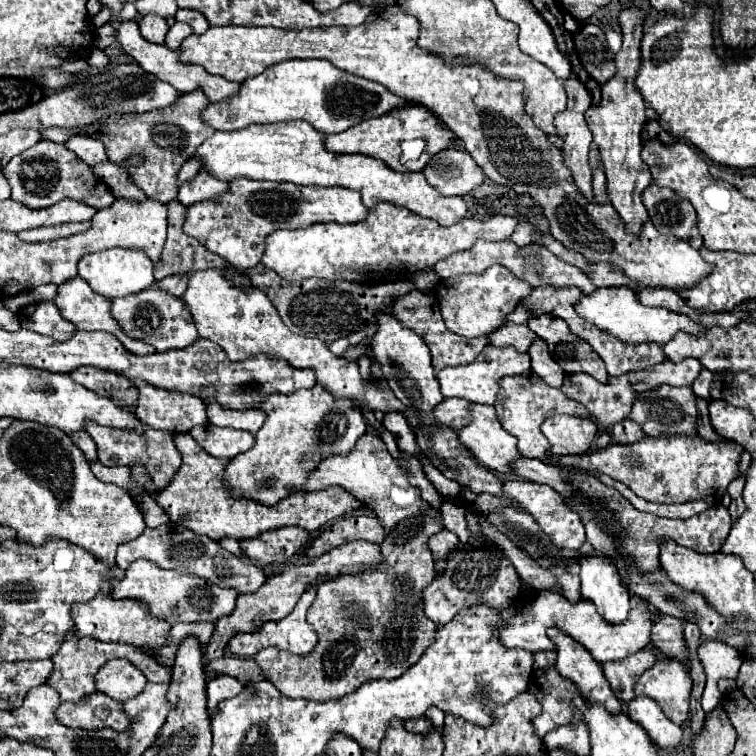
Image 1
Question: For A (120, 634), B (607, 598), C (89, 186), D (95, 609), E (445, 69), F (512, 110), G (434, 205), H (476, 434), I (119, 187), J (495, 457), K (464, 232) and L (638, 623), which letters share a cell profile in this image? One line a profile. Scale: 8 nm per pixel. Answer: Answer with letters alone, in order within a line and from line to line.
A D
B
C
E F
G
H J
I
K
L

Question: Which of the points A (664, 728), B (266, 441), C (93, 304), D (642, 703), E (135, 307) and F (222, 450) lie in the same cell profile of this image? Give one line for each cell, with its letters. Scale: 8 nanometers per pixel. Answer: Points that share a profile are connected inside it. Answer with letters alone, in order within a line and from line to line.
A D
B
C
E
F

